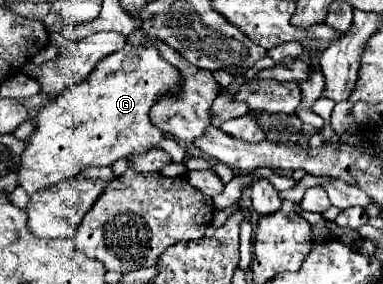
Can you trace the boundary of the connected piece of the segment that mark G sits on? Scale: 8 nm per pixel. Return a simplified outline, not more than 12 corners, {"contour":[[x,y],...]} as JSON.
{"contour":[[127,44],[35,114],[31,196],[163,140],[177,70]]}

